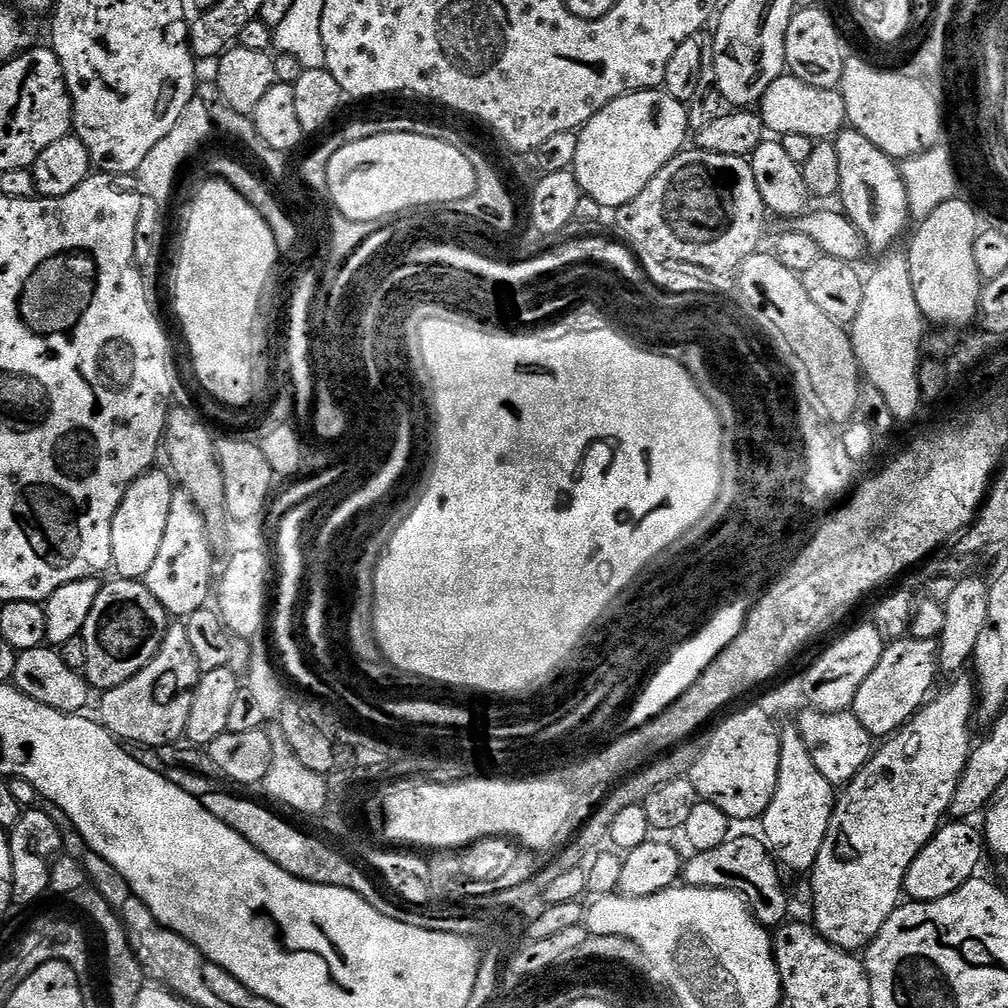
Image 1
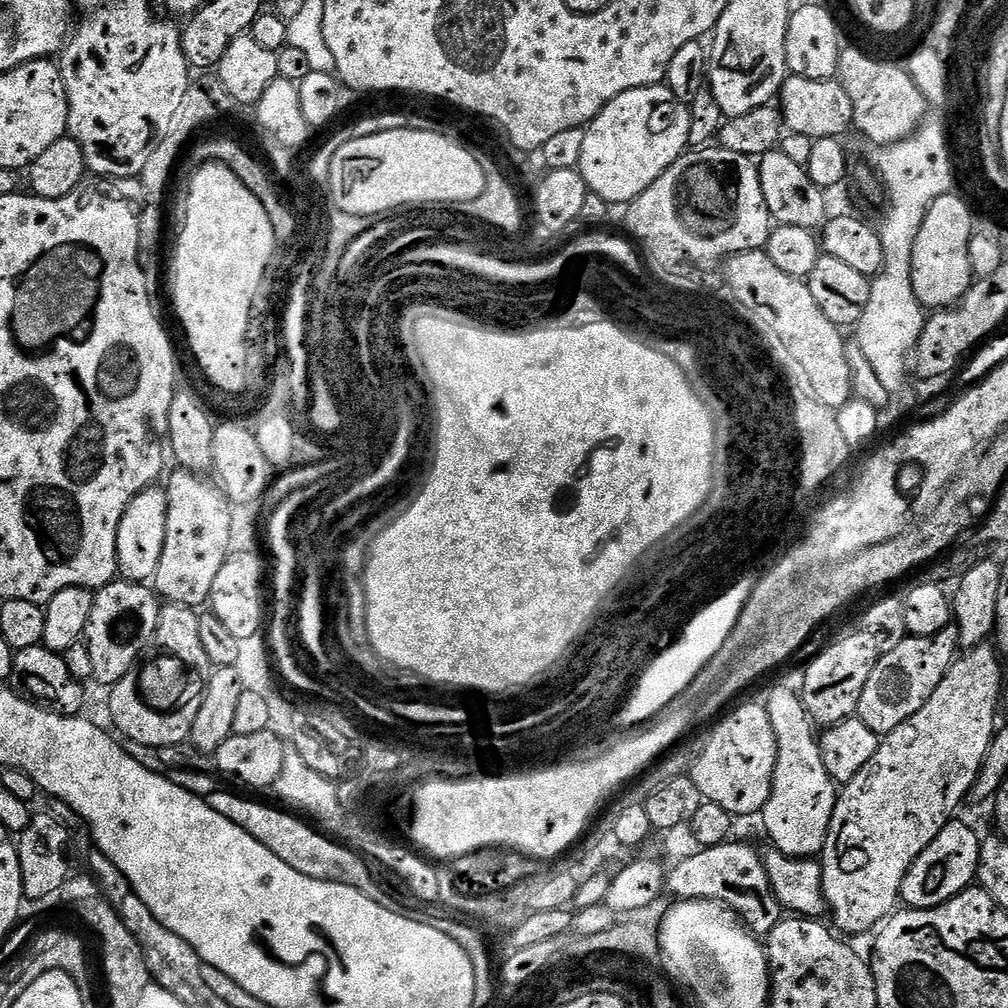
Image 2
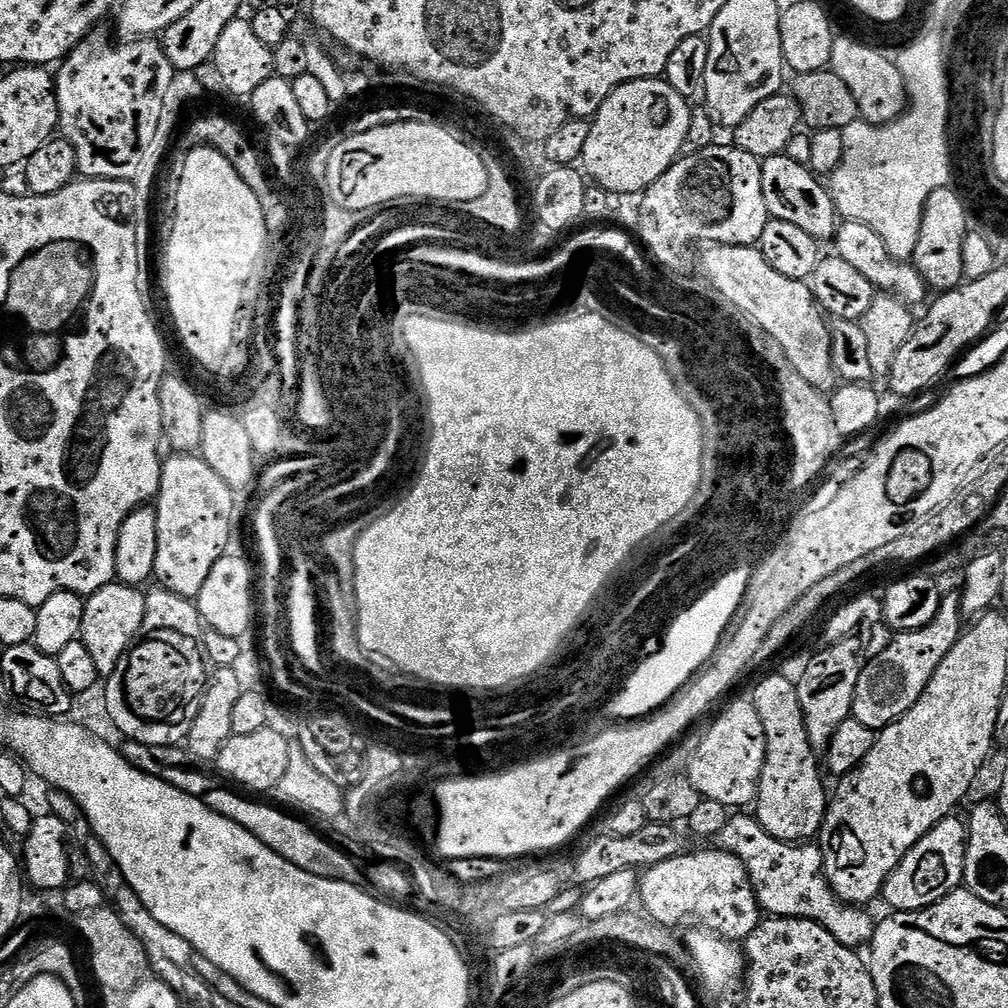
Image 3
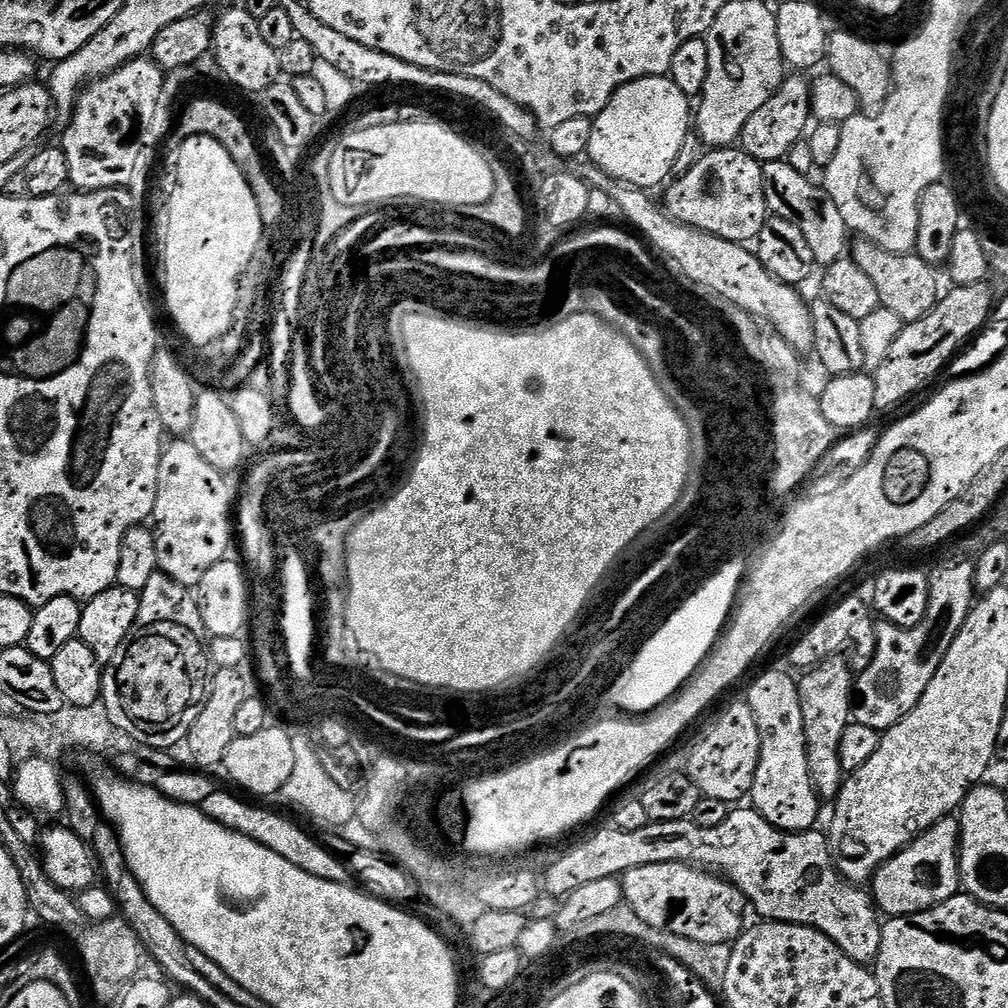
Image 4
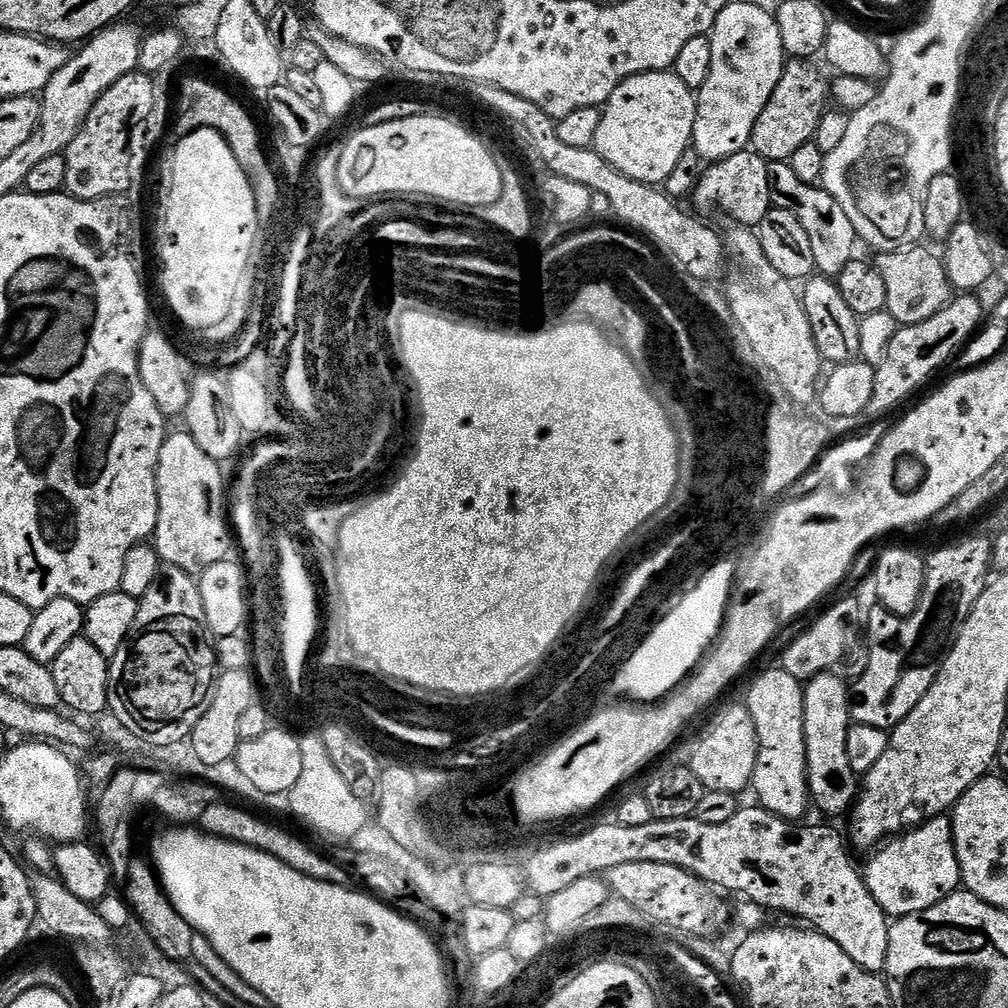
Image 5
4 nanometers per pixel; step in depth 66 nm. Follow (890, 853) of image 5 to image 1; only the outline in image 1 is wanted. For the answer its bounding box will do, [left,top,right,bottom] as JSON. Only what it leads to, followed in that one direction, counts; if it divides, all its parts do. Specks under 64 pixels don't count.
[904,822,986,901]

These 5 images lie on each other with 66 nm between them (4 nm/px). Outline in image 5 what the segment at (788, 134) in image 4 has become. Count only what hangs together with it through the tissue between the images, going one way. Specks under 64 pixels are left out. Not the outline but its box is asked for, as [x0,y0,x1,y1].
[751,58,830,162]

